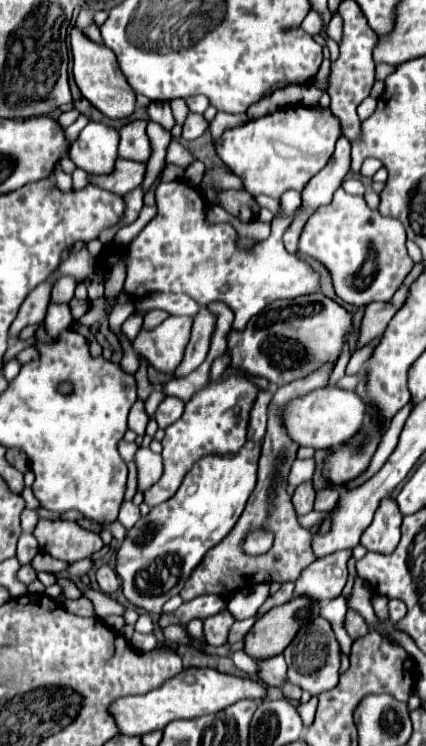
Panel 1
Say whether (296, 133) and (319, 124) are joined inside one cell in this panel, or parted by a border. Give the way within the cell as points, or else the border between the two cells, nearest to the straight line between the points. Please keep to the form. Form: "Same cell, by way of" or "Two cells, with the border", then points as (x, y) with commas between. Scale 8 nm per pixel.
Same cell, by way of (318, 116)

